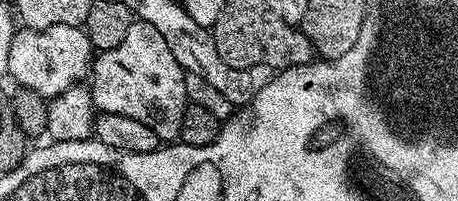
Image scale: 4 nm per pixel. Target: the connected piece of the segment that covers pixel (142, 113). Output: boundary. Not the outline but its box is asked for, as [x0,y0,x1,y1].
[90,20,190,143]

